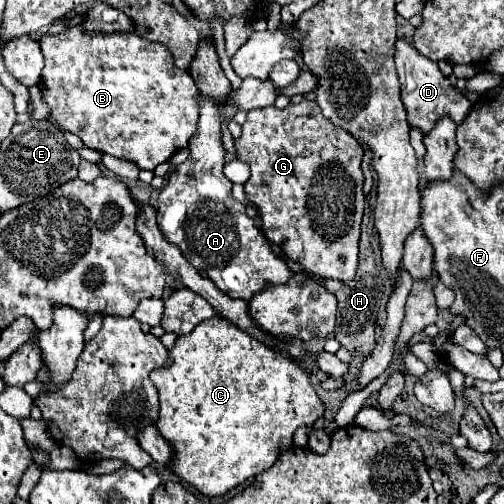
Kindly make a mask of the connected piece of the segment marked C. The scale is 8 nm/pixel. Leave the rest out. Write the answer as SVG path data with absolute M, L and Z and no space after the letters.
M224 317L206 319L192 333L178 337L174 349L168 351L166 365L152 371L150 379L160 397L156 429L174 449L170 471L210 499L270 469L278 455L292 447L294 431L298 427L312 427L324 415L322 401L312 389L306 371L296 361L272 351Z

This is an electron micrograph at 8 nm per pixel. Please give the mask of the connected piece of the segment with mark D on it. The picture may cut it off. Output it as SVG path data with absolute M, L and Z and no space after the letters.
M398 39L396 43L396 69L402 85L402 101L408 111L408 123L420 127L424 133L428 133L434 125L436 119L448 115L452 117L458 125L466 119L472 103L454 89L454 85L448 81L448 77L442 75L438 65L424 55L420 55L412 45L408 45L404 39Z

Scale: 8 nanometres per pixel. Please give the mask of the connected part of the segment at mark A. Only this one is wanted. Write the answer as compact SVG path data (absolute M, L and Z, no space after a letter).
M244 79L238 89L232 89L224 101L208 95L196 97L200 107L198 129L188 141L190 157L178 165L164 189L158 195L158 227L164 237L178 245L182 255L204 273L222 293L232 299L250 301L252 295L270 285L288 283L294 273L290 267L270 249L262 231L254 219L246 217L246 207L232 197L232 183L224 177L224 147L222 147L222 123L234 119L238 111L252 111L268 107L276 101L276 89L268 81Z

